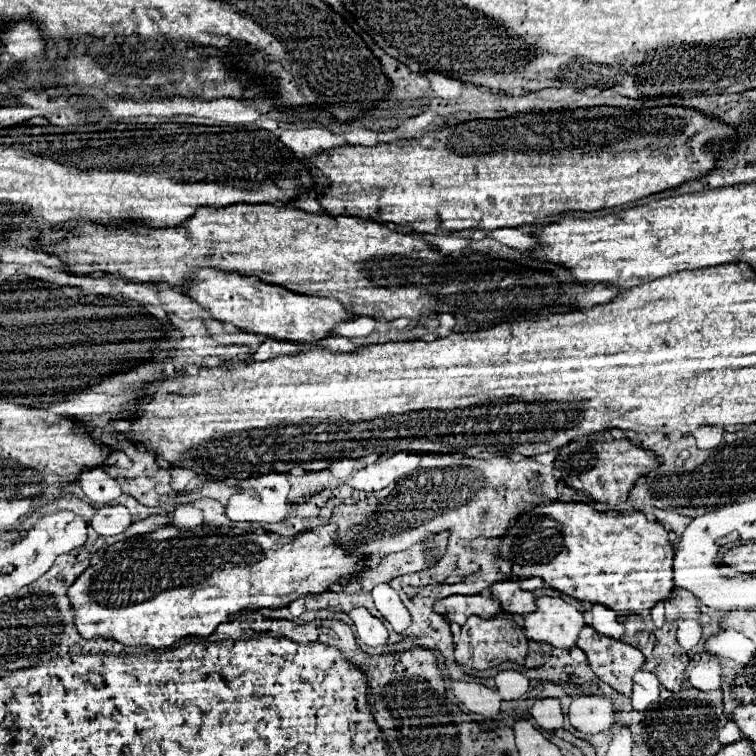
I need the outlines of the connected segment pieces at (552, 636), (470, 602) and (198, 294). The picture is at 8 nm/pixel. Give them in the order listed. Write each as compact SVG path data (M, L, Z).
M539 596L535 600L537 610L525 616L525 636L527 640L547 642L557 648L573 648L579 630L585 626L581 610L563 598Z
M475 594L475 596L449 596L443 600L437 600L433 604L433 610L441 616L445 616L449 622L457 622L459 626L465 624L469 616L483 616L493 618L499 614L501 606L491 596Z
M201 268L197 272L193 282L187 284L187 296L205 306L215 320L229 322L249 334L265 334L275 340L299 344L315 344L325 340L337 324L353 320L353 314L333 298L303 296L255 278L217 272L213 268Z

